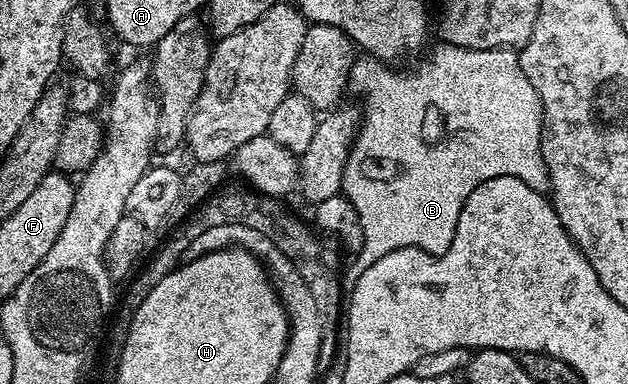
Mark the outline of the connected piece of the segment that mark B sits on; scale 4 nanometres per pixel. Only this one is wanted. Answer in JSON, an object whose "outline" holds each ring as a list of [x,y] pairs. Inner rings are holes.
{"outline":[[[450,45],[440,46],[440,51],[435,51],[431,55],[431,60],[428,63],[420,65],[416,71],[394,71],[394,66],[388,65],[386,62],[380,61],[374,57],[359,57],[356,58],[353,69],[351,70],[351,81],[349,84],[350,90],[356,91],[357,94],[363,95],[363,107],[361,106],[361,122],[359,124],[359,134],[355,137],[355,142],[351,144],[351,152],[347,158],[345,165],[345,173],[343,174],[343,189],[342,194],[346,195],[347,199],[353,205],[353,209],[357,209],[357,217],[361,217],[361,229],[365,233],[365,241],[361,245],[361,249],[357,252],[359,263],[355,263],[351,268],[346,268],[345,279],[348,284],[355,284],[359,280],[359,274],[365,269],[369,269],[369,265],[373,265],[373,261],[377,261],[381,257],[385,257],[385,253],[393,253],[397,249],[405,249],[406,247],[416,247],[430,255],[444,255],[449,249],[449,245],[455,236],[457,229],[457,221],[461,217],[461,209],[465,205],[465,201],[469,197],[469,193],[473,193],[473,189],[477,189],[477,185],[481,185],[485,181],[489,181],[493,177],[517,177],[521,181],[525,181],[525,185],[529,185],[529,189],[534,191],[546,192],[549,184],[547,181],[547,166],[545,165],[545,157],[541,153],[541,137],[543,136],[543,106],[541,105],[541,97],[537,97],[537,89],[533,89],[533,81],[529,81],[529,77],[525,75],[525,69],[519,64],[518,54],[511,49],[500,49],[498,51],[478,51],[477,49],[465,49],[464,47],[453,47]]]}

